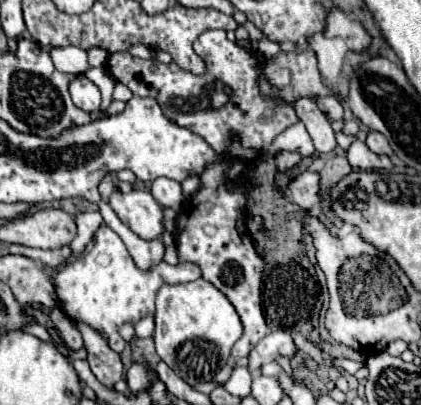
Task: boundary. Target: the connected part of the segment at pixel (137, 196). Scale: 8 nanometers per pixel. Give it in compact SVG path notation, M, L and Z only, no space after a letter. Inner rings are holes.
M113 190L109 196L109 206L125 226L145 240L159 238L163 232L163 208L147 190Z

